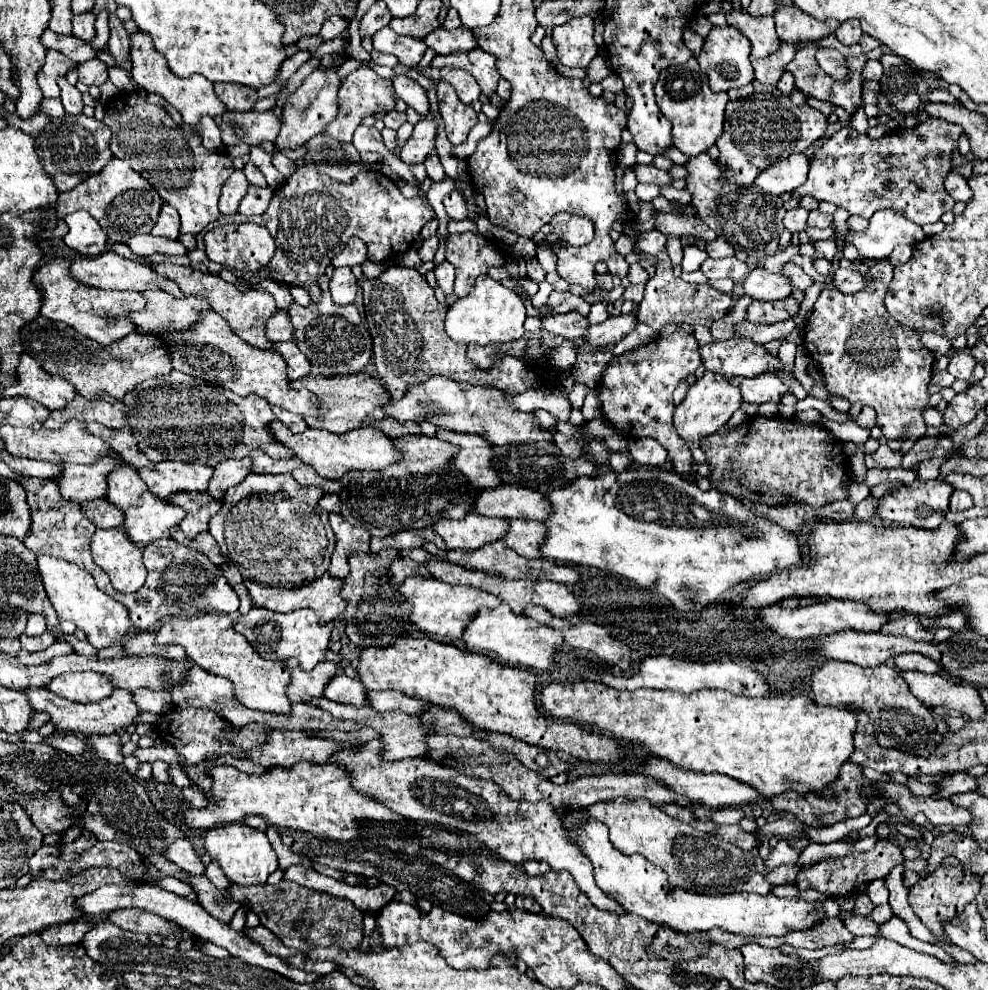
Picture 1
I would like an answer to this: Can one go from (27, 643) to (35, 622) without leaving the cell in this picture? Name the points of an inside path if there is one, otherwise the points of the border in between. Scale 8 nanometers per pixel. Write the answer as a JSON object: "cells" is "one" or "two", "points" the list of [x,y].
{"cells":"two","points":[[25,634],[29,636],[38,636],[42,635],[42,633],[45,633],[48,629]]}

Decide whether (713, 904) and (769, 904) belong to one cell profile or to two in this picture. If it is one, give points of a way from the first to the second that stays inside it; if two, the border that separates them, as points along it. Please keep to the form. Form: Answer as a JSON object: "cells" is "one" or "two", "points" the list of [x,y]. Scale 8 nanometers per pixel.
{"cells":"one","points":[[771,907]]}

